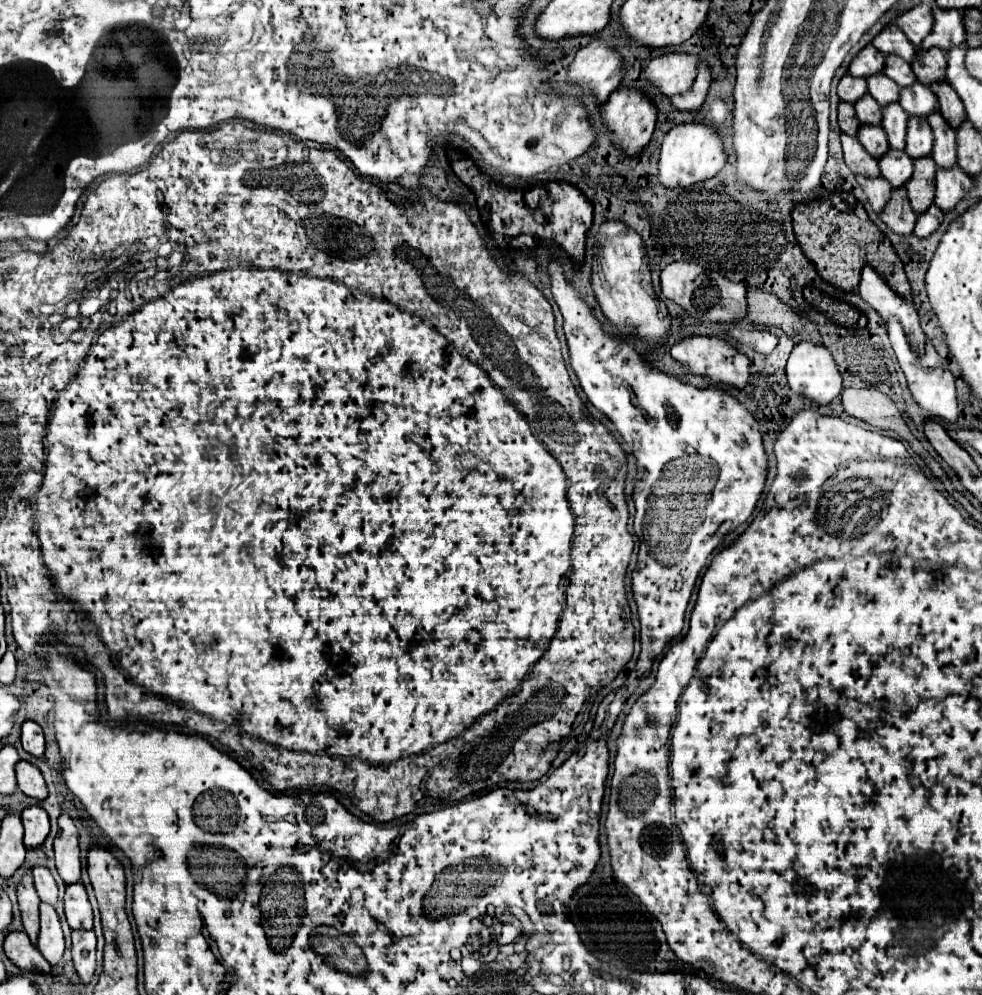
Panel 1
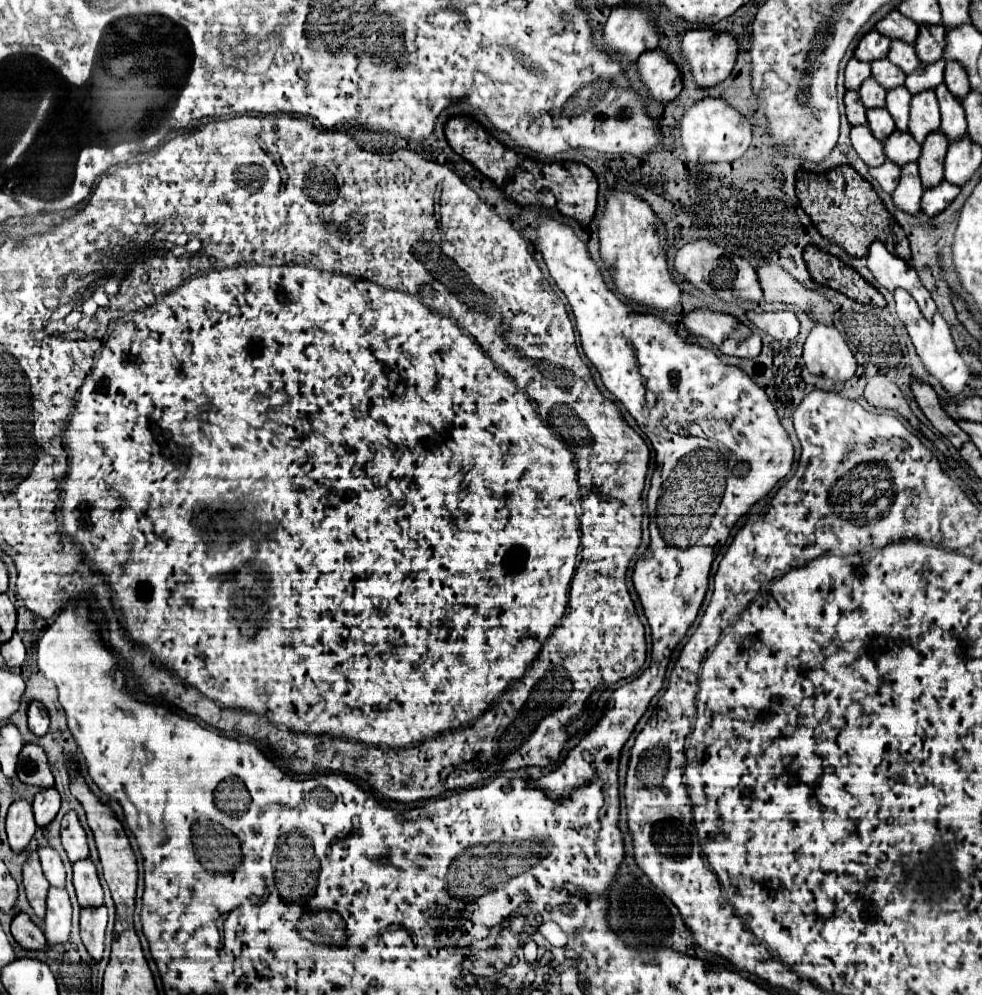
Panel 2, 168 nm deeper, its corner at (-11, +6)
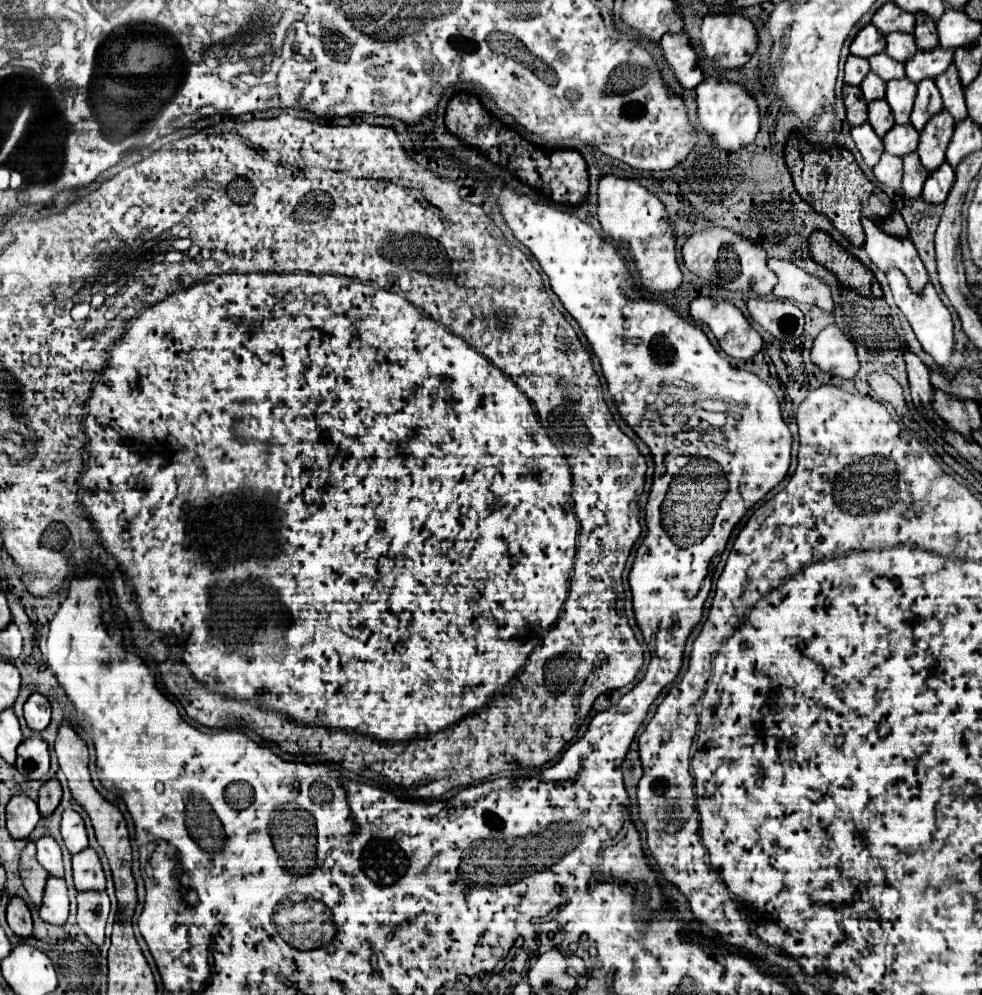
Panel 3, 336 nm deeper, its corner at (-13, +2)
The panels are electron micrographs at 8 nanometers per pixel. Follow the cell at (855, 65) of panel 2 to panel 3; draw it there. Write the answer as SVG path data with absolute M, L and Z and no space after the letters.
M849 55L847 63L845 63L845 83L849 85L861 85L861 81L865 79L865 75L869 73L869 61Z

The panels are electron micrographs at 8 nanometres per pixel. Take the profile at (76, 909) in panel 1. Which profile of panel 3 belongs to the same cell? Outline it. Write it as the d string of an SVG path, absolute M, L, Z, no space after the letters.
M93 847L73 855L73 879L77 891L105 891L105 873Z

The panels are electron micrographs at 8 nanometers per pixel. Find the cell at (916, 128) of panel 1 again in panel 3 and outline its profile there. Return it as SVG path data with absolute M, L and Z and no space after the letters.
M923 79L917 85L917 95L915 95L915 107L911 113L911 123L917 131L921 131L925 127L925 123L941 113L943 103L941 103L941 93L937 91L935 79Z

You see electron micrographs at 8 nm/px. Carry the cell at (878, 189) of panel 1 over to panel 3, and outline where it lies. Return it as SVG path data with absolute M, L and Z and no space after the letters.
M883 153L877 167L873 167L873 173L879 179L879 183L893 187L893 189L899 189L901 179L903 179L903 159L889 155L889 153Z

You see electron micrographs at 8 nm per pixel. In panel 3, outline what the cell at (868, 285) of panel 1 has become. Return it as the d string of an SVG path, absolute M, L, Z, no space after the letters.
M863 217L861 223L865 229L863 249L869 253L871 261L883 271L887 271L889 265L897 265L909 279L911 289L915 293L921 293L929 277L913 241L909 237L889 235L875 221L867 217Z

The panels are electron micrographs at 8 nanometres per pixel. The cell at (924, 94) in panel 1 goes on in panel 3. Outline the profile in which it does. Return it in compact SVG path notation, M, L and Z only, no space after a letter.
M935 47L933 51L917 51L909 63L905 63L907 75L913 83L919 83L925 77L939 77L953 63L953 51L943 51L943 47Z

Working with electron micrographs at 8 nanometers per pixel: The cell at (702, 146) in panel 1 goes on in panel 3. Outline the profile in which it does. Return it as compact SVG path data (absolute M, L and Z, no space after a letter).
M707 77L695 87L695 91L699 105L699 123L719 143L721 149L725 147L727 151L735 151L755 141L755 135L759 131L759 107L741 83Z

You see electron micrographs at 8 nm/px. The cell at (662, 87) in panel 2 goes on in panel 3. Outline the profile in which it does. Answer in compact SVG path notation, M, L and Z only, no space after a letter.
M685 31L667 33L661 39L661 49L683 87L693 89L705 79L703 69L699 67L699 55L691 47L691 39Z

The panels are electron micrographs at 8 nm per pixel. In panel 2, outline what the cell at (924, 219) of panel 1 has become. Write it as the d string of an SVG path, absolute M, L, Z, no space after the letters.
M941 181L937 187L927 189L921 197L921 209L927 217L935 217L941 211L945 211L945 207L959 195L959 187L951 185L947 181Z

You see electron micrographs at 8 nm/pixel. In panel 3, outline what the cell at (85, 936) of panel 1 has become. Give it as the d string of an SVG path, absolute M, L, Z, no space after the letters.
M79 891L77 893L77 925L97 945L103 945L105 921L109 913L109 897L105 891Z

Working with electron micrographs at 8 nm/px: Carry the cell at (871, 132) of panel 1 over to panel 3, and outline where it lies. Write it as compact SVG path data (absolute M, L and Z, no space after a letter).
M877 99L877 101L869 103L869 123L879 137L883 137L895 125L891 107L889 107L889 103L885 103L885 99Z

